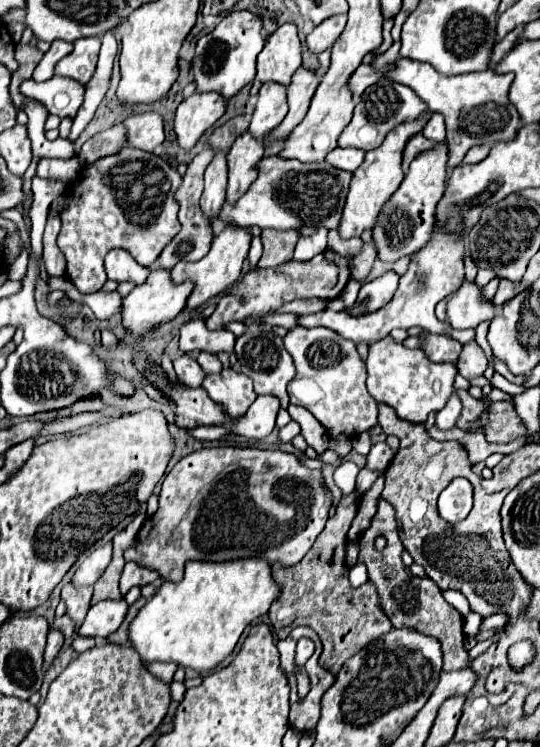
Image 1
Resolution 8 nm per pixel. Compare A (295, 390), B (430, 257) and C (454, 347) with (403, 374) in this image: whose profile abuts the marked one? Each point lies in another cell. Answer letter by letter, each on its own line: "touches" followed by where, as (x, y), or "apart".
A: touches (366, 384)
B: touches (379, 339)
C: touches (436, 362)

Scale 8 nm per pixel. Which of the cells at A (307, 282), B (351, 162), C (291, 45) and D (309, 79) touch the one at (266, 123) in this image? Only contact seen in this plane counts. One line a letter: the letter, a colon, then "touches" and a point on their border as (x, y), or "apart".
A: apart
B: apart
C: touches (267, 83)
D: touches (285, 115)

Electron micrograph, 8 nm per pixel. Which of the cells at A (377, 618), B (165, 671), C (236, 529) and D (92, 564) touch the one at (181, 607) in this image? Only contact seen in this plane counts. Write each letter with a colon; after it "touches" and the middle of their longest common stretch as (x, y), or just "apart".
A: touches (278, 583)
B: touches (164, 661)
C: touches (215, 561)
D: apart

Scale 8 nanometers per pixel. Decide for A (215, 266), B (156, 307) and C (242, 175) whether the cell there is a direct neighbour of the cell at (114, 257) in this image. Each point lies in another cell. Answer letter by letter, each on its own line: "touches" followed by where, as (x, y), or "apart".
A: apart
B: touches (146, 279)
C: apart

